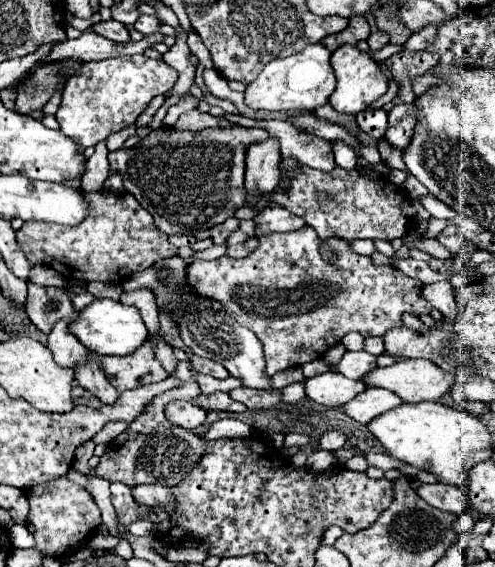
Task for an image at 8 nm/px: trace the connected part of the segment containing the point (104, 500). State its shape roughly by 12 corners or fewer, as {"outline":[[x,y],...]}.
{"outline":[[74,469],[66,473],[73,483],[94,495],[102,521],[112,535],[114,507],[110,481],[98,475],[84,476]]}

